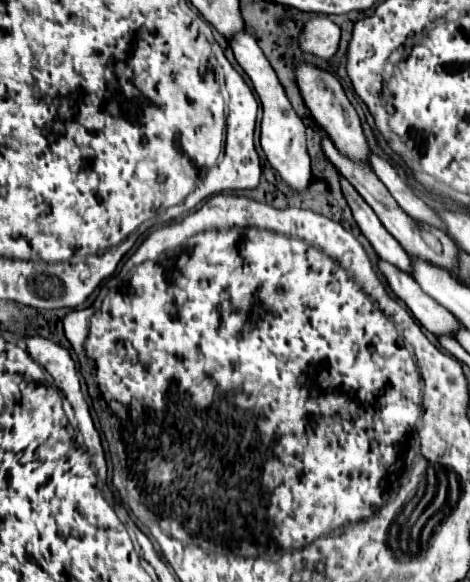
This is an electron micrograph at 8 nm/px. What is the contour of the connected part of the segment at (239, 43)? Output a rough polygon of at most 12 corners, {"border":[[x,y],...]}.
{"border":[[228,40],[262,102],[260,144],[294,192],[310,186],[304,122],[256,40]]}

